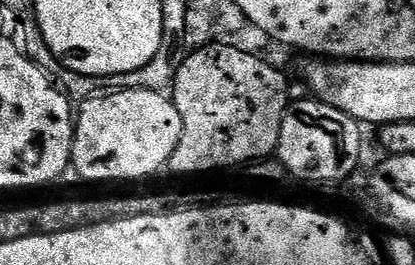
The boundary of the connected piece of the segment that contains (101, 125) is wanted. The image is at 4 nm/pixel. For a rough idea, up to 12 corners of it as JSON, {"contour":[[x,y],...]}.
{"contour":[[164,92],[84,98],[71,165],[83,180],[141,181],[183,131]]}

